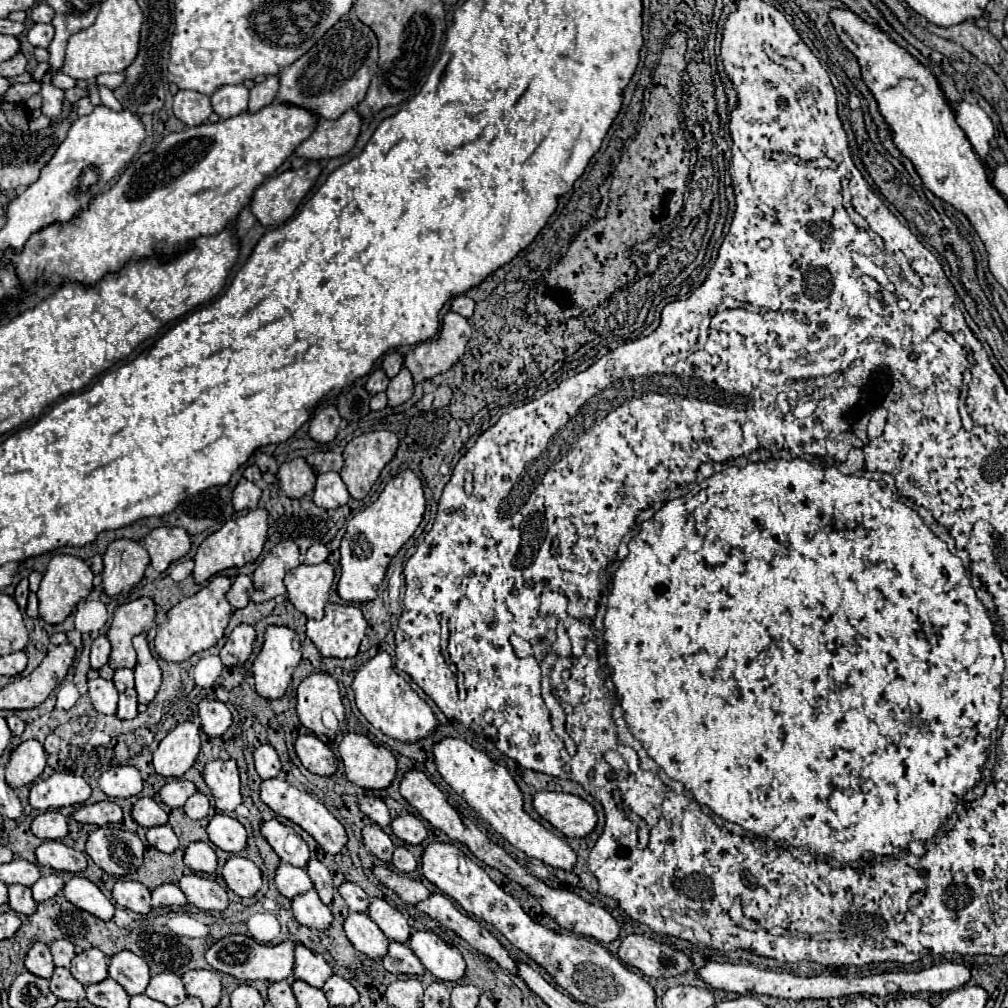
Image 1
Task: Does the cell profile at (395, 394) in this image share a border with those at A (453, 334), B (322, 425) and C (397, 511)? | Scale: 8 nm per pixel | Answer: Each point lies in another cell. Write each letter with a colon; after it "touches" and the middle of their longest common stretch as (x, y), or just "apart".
A: touches (409, 373)
B: apart
C: apart

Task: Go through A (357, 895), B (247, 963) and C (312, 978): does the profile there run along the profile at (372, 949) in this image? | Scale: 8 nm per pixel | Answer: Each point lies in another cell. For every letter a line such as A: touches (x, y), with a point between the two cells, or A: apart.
A: touches (358, 911)
B: apart
C: apart

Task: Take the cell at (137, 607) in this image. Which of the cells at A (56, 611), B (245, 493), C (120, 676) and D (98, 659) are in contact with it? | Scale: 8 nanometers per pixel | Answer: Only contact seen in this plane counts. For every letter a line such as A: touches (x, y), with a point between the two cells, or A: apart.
A: apart
B: apart
C: touches (124, 667)
D: touches (110, 647)

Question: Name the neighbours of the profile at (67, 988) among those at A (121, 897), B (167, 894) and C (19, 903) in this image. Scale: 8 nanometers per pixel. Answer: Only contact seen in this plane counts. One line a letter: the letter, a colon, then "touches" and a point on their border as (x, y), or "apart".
A: apart
B: apart
C: apart

